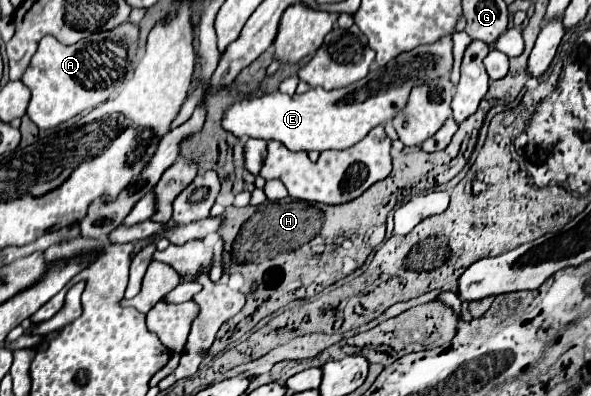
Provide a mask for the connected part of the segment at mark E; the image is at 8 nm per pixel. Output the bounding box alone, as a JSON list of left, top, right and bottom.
[222,35,452,151]

